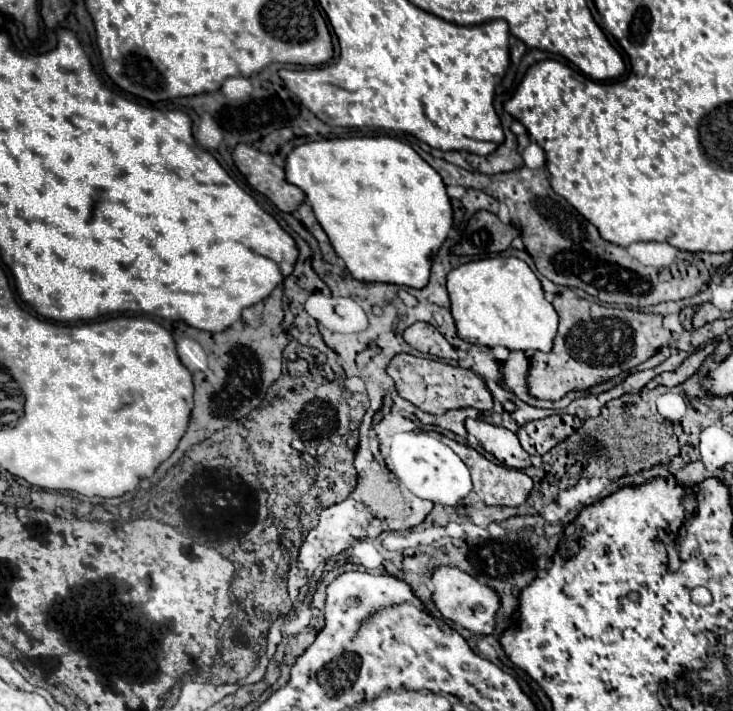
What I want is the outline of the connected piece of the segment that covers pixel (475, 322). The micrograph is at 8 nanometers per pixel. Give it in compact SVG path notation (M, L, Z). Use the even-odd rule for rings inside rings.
M491 257L459 265L447 275L447 291L451 297L451 313L457 325L457 333L467 343L485 347L503 345L511 351L551 351L553 339L557 335L559 315L545 299L541 281L525 261L517 257Z

